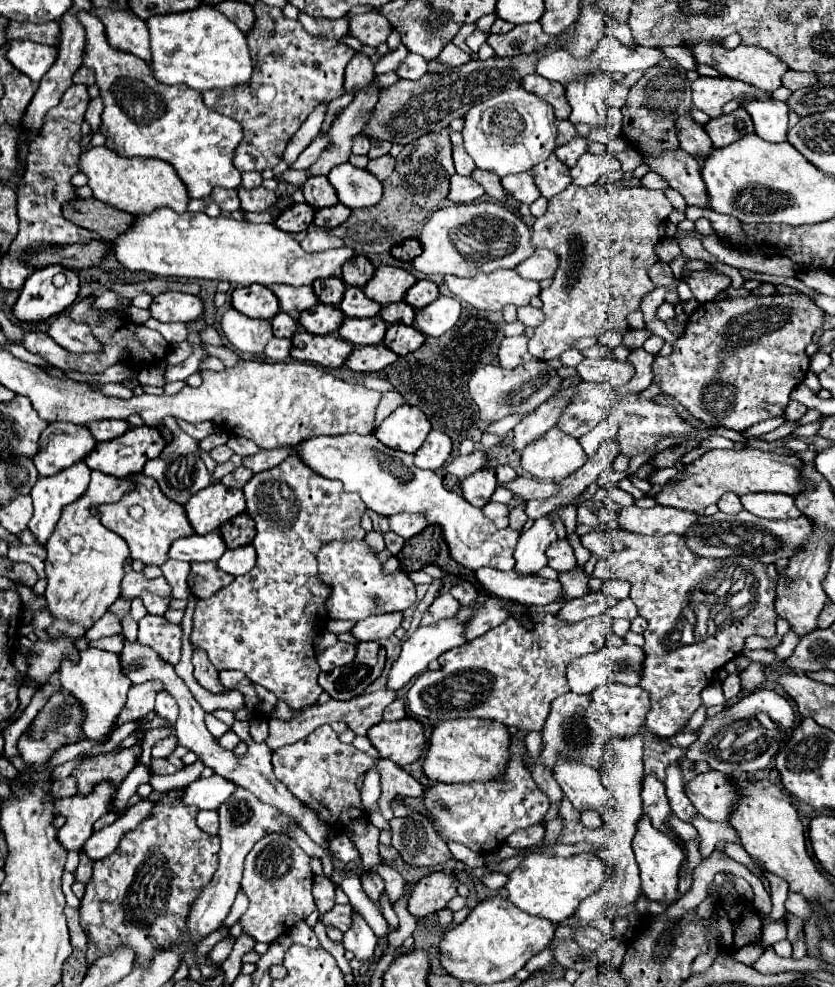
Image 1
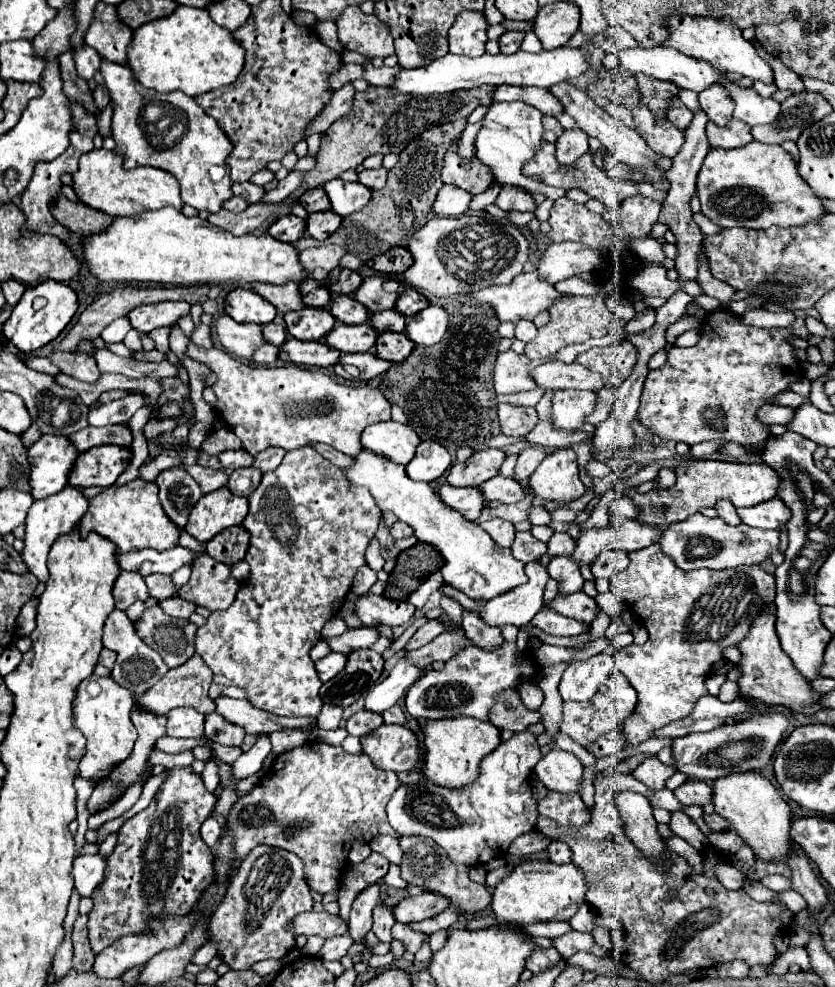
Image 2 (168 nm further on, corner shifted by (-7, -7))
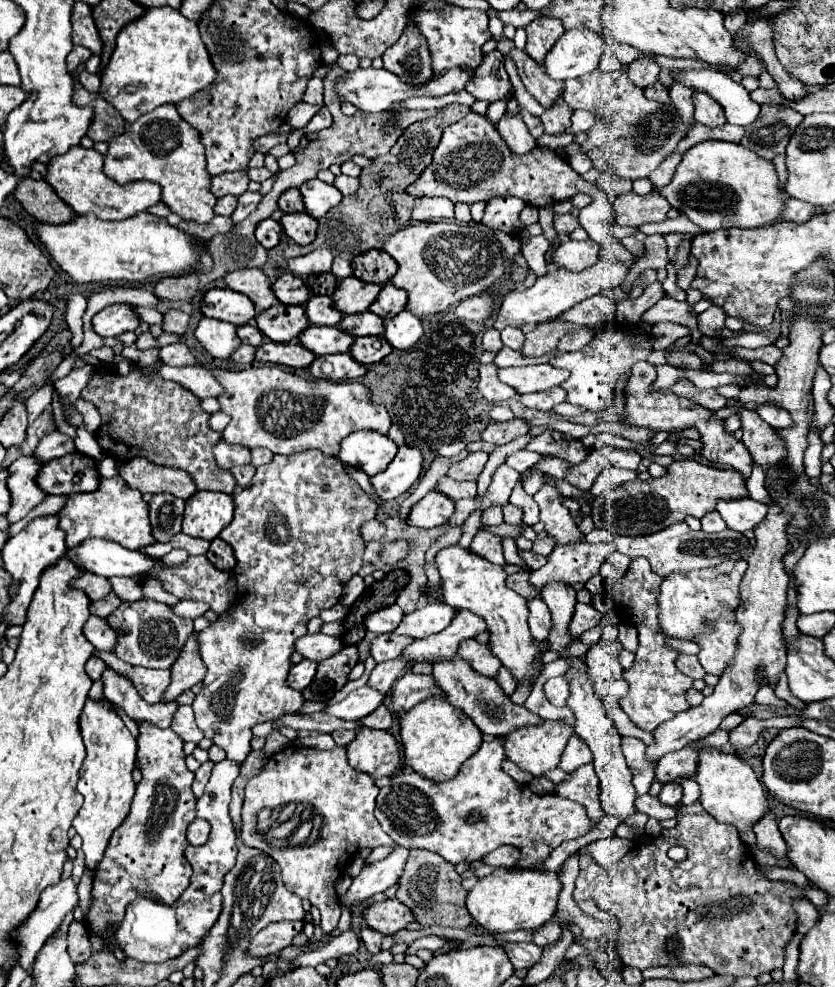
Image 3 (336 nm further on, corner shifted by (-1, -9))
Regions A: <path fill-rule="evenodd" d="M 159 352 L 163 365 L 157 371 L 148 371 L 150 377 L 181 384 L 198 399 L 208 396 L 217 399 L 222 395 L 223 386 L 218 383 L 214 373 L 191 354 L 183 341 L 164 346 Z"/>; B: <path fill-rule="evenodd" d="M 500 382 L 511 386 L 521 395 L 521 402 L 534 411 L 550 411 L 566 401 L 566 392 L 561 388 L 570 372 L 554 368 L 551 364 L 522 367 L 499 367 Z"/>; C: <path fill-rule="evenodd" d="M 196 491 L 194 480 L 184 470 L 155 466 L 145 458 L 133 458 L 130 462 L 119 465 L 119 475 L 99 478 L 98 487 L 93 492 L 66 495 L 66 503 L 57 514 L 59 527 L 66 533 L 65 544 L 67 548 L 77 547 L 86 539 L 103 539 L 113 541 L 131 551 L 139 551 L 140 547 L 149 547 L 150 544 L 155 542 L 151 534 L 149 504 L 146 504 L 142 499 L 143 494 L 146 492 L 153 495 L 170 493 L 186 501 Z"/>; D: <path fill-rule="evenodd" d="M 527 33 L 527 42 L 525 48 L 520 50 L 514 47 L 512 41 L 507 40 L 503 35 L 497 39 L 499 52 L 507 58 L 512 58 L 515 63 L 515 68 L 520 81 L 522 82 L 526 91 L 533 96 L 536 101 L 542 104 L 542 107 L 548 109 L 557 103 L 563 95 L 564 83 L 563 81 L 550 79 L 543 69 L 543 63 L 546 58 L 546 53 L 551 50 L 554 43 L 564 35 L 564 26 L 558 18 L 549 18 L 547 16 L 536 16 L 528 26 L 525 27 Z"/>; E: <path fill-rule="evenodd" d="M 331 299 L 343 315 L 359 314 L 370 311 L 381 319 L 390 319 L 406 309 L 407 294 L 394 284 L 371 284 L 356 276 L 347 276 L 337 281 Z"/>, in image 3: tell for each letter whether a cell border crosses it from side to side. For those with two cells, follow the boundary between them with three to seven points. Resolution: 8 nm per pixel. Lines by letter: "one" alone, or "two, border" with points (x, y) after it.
A: two, border (163, 364), (167, 363), (177, 366), (179, 364), (201, 364)
B: two, border (560, 387), (553, 386), (547, 390), (520, 394)
C: two, border (118, 475), (130, 487), (137, 489), (142, 494)
D: two, border (522, 49), (537, 63), (542, 65)
E: two, border (382, 285), (376, 298), (367, 308), (368, 310)

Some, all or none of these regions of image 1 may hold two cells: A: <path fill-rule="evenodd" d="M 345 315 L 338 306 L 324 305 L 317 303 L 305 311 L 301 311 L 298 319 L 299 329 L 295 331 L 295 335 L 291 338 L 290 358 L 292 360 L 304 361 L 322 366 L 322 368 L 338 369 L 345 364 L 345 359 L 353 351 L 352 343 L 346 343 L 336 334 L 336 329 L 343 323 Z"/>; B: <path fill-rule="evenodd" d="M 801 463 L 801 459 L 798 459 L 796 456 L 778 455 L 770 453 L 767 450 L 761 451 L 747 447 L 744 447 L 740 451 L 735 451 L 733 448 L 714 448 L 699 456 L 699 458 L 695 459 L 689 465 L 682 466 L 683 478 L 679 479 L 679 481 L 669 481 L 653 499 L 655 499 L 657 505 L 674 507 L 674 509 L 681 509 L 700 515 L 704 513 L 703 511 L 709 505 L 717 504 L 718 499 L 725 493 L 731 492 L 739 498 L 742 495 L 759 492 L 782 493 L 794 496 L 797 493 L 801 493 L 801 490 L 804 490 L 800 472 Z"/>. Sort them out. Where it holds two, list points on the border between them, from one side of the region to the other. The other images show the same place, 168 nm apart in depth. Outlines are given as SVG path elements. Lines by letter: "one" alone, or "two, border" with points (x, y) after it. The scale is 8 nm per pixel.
A: two, border (299, 329), (307, 330), (312, 334), (335, 334)
B: one

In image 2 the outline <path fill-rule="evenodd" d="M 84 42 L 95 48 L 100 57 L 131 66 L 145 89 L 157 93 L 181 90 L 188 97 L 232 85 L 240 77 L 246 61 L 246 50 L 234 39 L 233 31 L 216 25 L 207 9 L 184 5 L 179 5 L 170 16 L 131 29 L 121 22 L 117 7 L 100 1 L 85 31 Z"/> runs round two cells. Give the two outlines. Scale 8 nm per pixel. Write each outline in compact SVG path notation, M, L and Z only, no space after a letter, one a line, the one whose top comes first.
M100 1L85 31L84 42L95 48L100 57L112 63L127 64L133 34L133 29L121 22L117 7Z
M179 5L170 16L143 24L133 31L127 66L131 66L145 89L157 93L181 90L188 97L195 97L232 85L245 66L245 48L234 39L233 31L212 21L207 9Z

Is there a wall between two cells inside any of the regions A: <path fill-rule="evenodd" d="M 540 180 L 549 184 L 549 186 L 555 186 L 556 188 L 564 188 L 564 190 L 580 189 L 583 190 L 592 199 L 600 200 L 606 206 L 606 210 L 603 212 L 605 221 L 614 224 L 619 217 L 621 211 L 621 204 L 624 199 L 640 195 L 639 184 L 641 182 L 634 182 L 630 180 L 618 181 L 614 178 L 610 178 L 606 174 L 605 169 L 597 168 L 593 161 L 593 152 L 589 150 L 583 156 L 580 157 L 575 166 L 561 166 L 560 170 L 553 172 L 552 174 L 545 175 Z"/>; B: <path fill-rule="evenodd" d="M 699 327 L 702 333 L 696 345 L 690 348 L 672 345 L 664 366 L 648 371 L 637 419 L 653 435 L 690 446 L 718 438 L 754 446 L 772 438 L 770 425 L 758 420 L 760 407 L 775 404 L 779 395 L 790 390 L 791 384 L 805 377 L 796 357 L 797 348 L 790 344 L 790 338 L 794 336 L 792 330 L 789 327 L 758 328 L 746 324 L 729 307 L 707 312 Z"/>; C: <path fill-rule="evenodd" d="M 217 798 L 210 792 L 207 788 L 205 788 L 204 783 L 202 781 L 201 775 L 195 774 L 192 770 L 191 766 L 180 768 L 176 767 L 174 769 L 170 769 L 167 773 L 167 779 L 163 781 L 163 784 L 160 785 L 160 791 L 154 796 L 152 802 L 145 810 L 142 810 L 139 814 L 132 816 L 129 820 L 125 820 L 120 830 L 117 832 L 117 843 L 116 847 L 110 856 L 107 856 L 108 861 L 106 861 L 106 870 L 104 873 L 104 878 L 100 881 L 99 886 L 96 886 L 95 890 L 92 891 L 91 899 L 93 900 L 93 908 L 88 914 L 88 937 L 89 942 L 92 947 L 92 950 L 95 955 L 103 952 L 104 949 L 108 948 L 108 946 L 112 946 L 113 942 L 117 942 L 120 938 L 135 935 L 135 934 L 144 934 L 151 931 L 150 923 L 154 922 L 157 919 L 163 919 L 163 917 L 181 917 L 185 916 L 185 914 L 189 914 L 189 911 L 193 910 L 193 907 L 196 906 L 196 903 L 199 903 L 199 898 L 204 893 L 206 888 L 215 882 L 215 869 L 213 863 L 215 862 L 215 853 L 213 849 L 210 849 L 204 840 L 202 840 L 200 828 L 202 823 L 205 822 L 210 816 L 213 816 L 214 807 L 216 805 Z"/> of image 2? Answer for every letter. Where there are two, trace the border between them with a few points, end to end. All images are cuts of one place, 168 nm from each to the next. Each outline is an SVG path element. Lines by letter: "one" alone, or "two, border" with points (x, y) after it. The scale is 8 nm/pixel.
A: one
B: one
C: one

